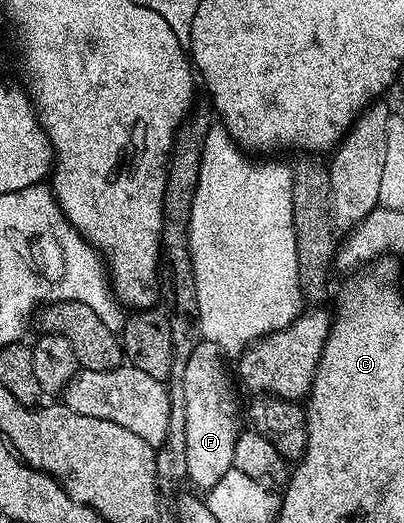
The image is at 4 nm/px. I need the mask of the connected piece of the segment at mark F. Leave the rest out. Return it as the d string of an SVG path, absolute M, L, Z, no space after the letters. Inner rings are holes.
M200 339L193 355L181 366L181 384L185 395L185 463L188 482L210 487L221 483L233 467L233 451L241 432L239 397L235 394L233 373L223 362L219 341Z

